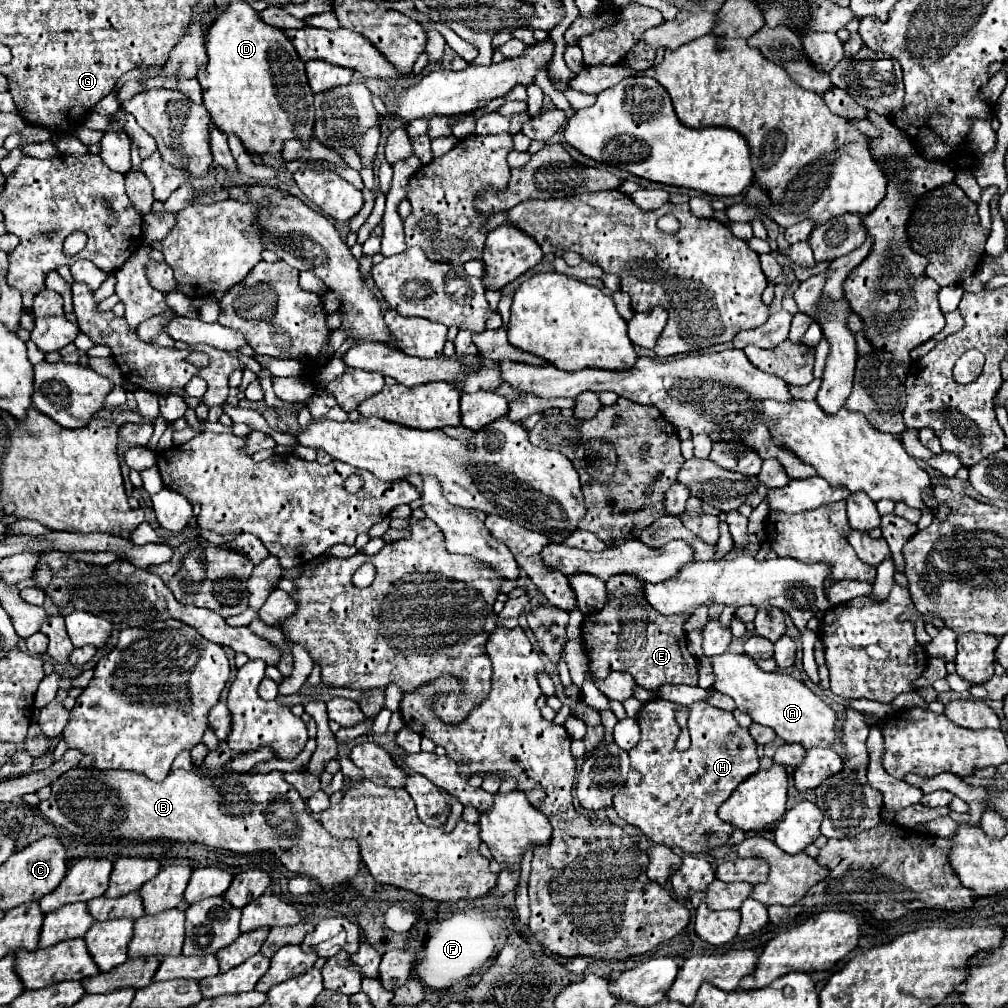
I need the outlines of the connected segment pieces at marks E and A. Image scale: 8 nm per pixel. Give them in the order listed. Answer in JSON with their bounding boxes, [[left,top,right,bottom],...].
[[583,574,697,690],[711,652,837,750]]

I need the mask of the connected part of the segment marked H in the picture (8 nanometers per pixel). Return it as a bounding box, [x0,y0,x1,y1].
[613,698,759,854]

